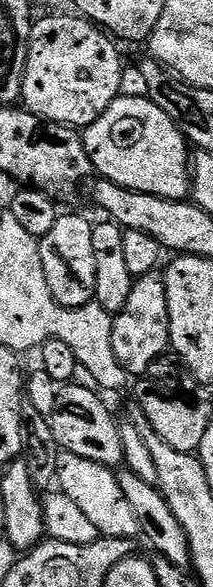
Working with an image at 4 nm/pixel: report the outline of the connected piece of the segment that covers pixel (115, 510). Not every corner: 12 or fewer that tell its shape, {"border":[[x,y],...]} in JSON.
{"border":[[67,452],[59,489],[100,536],[141,537],[112,468]]}

